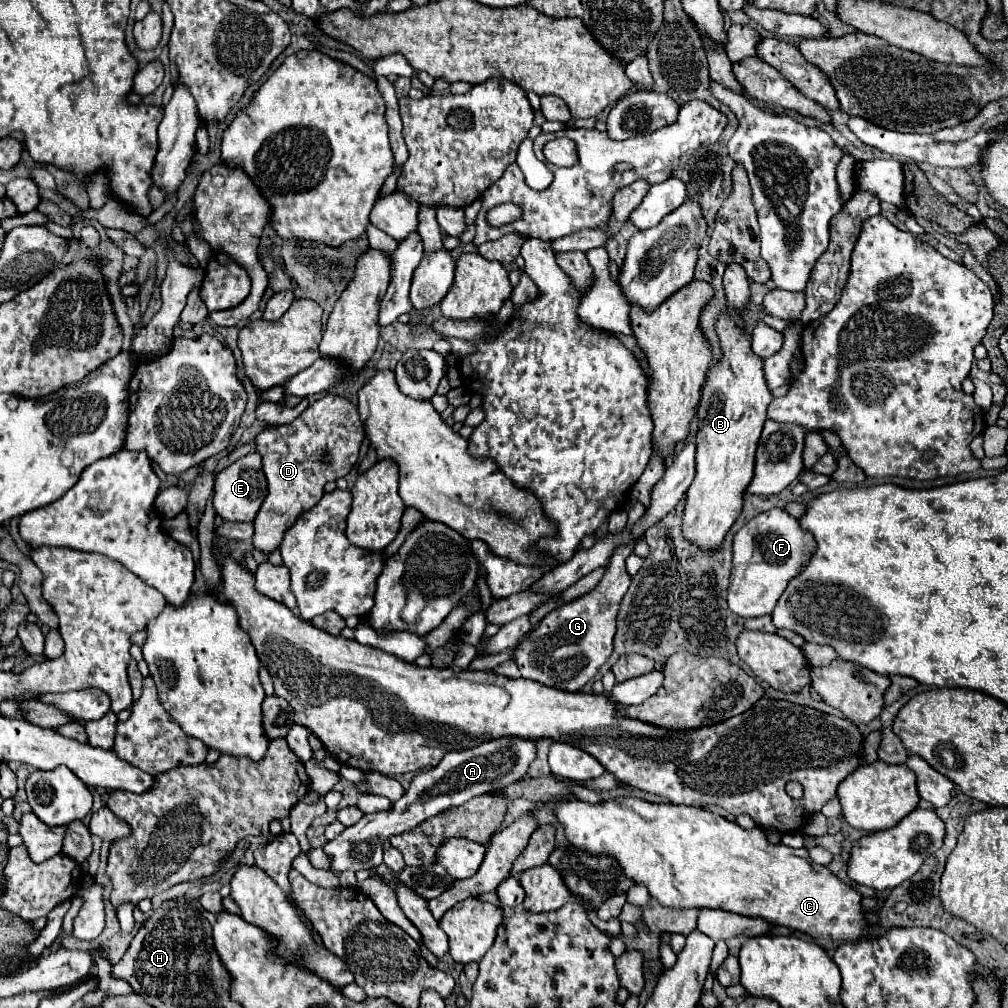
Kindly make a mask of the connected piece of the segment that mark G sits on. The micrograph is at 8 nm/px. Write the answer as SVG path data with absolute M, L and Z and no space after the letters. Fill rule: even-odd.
M634 539L618 545L614 555L610 557L606 575L594 591L550 611L540 621L538 629L520 641L514 661L520 667L524 679L562 691L580 691L608 661L614 649L616 615L620 609L620 601L630 585L630 575L626 573L624 561L632 555L634 545Z

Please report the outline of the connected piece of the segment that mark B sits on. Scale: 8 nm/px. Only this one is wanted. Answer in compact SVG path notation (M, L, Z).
M726 265L724 291L728 313L718 323L722 359L712 363L702 387L696 433L696 477L686 493L682 515L682 537L708 555L722 547L726 533L742 513L744 495L754 475L756 447L766 421L766 407L772 401L762 371L762 359L754 357L750 337L742 335L740 329L742 317L738 311L746 307L750 297L750 281L742 265Z

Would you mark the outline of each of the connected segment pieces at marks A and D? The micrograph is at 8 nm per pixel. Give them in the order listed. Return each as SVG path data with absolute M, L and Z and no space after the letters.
M498 739L498 741L482 743L468 751L448 753L440 761L440 765L422 771L412 779L406 797L398 799L392 811L364 815L356 825L346 827L336 839L328 841L324 845L324 853L330 857L330 871L358 873L362 869L378 867L382 863L382 845L388 837L404 833L406 829L412 829L424 819L434 817L444 809L450 809L452 803L462 805L472 797L492 793L496 789L504 789L524 779L528 765L534 761L534 757L536 757L536 745L532 741L522 741L522 739Z
M326 395L310 405L302 415L286 425L268 425L256 435L256 451L262 455L264 473L268 479L268 495L254 519L254 547L274 551L282 541L282 533L296 517L312 509L324 493L328 481L346 477L358 461L358 451L364 439L364 427L358 409L338 395Z

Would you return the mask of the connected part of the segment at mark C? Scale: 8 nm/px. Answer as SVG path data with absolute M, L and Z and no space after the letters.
M616 797L616 799L610 799L610 801L602 801L602 803L584 803L584 801L562 801L556 809L554 809L554 815L558 819L558 823L564 827L564 835L566 835L566 841L568 845L592 855L592 857L612 857L618 861L618 865L622 867L624 875L628 879L632 879L634 883L638 885L644 885L648 891L650 891L650 897L656 899L660 905L664 907L674 907L674 909L704 909L704 905L708 909L722 909L722 911L730 911L730 913L738 913L738 915L754 915L754 917L762 917L770 923L776 923L776 925L786 925L794 931L802 931L802 933L808 933L812 935L814 939L834 939L838 943L842 941L858 941L864 933L866 933L866 923L864 923L864 915L860 911L860 899L862 895L854 891L854 887L848 887L844 885L836 875L832 875L826 867L822 865L814 865L808 857L808 851L806 849L792 849L792 847L786 847L782 843L774 845L768 841L766 833L760 829L760 827L754 827L754 829L742 829L738 827L736 823L708 811L708 809L696 809L696 807L684 807L684 805L672 805L672 803L648 803L644 799L636 799L636 797Z

